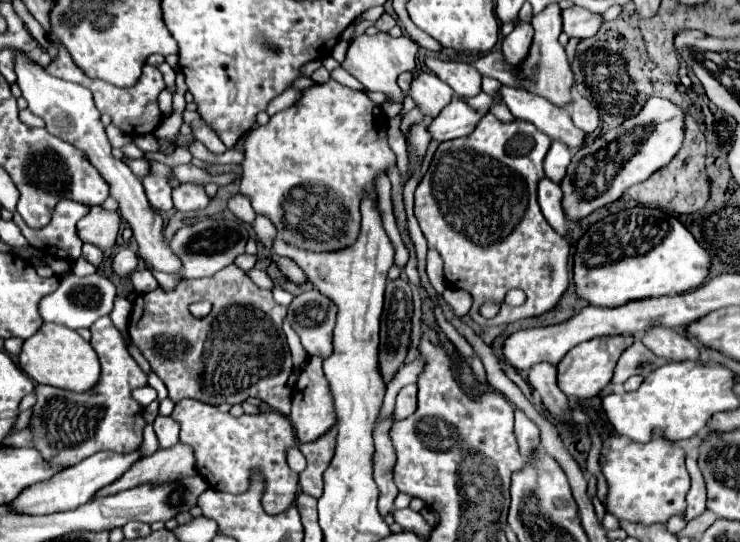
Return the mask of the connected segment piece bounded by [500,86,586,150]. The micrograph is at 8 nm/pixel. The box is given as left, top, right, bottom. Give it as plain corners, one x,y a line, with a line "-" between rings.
502,86
502,100
510,108
514,118
532,122
540,132
552,140
564,142
570,150
578,150
586,142
586,134
574,126
566,106
552,106
546,98
532,94
530,90

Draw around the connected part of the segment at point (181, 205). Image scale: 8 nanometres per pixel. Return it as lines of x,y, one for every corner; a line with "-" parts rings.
180,182
178,188
172,192
174,208
180,212
192,212
192,210
204,210
210,202
204,186
192,186
192,182

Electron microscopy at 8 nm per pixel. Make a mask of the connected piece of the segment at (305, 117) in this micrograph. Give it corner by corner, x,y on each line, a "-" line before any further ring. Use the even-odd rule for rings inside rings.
336,80
302,90
300,100
288,110
272,116
268,124
248,130
244,136
244,156
240,192
250,196
252,208
258,214
266,214
290,246
312,252
338,250
356,240
360,230
358,206
362,192
374,190
376,174
388,170
388,166
396,162
386,138
384,114
380,132
380,106
368,100
364,92
346,88

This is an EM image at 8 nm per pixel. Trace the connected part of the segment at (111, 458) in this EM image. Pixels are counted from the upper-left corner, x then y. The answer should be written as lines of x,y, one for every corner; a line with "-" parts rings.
138,450
130,454
98,452
76,466
64,468
60,474
54,474
48,482
36,482
36,486
28,486
28,490
24,490
24,494
20,494
20,498
16,498
16,502
10,502
8,506
16,506
16,510
24,510
26,514
52,514
60,510
74,510
86,504
100,488
120,478
124,470
128,470
138,458
140,458

